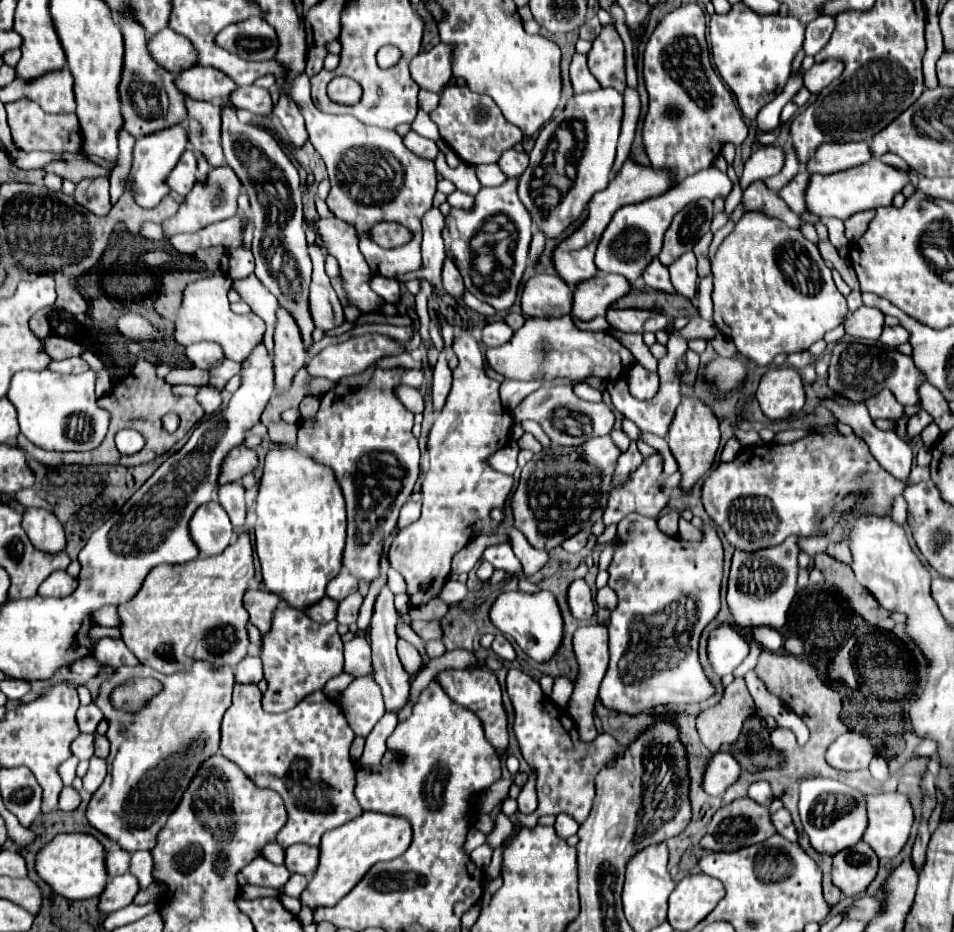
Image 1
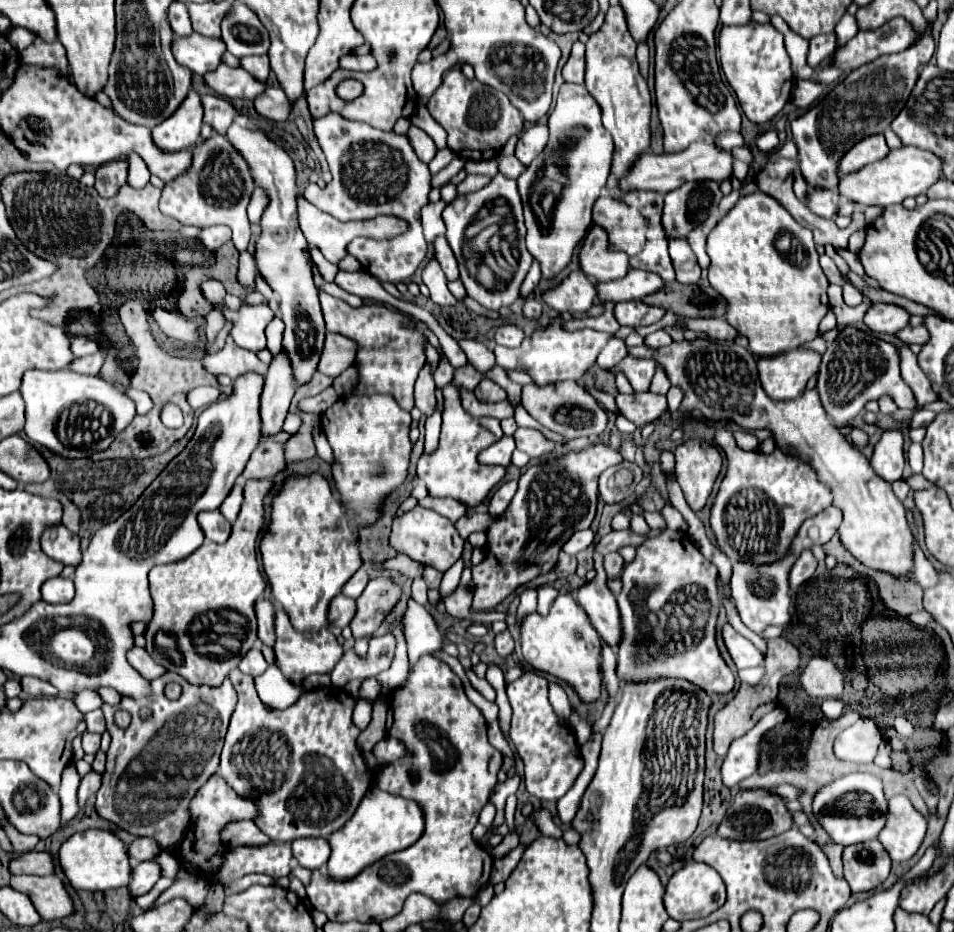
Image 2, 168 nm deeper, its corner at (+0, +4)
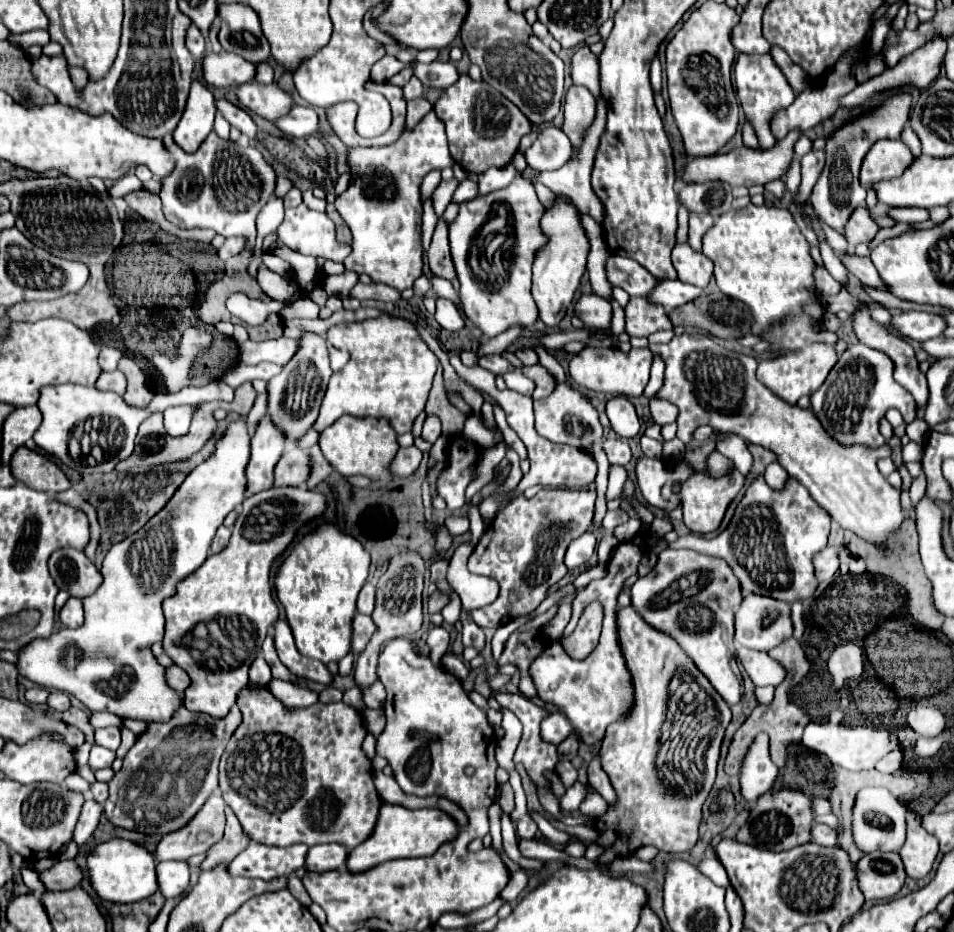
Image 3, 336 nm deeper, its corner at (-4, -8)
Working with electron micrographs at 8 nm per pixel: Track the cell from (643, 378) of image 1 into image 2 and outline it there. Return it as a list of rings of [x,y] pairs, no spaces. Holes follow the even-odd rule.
[[[627,354],[617,366],[613,366],[609,372],[611,374],[625,374],[629,384],[633,386],[635,392],[647,392],[649,382],[655,374],[657,362],[653,358],[635,358],[633,354]]]

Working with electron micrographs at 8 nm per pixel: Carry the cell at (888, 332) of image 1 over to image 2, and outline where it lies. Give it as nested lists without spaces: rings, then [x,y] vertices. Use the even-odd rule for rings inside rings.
[[[907,326],[907,328],[899,330],[895,336],[897,336],[901,342],[905,342],[905,344],[921,344],[921,346],[929,340],[929,332],[927,332],[923,326],[919,326],[919,328]]]

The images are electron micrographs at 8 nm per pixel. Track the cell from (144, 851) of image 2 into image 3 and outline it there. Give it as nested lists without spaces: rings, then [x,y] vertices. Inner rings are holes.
[[[211,796],[205,806],[199,810],[197,818],[193,818],[193,822],[189,822],[189,826],[185,826],[185,830],[177,830],[177,834],[167,834],[165,838],[161,838],[161,842],[157,844],[153,856],[157,862],[163,860],[187,860],[195,854],[203,854],[207,852],[215,842],[219,842],[223,838],[223,828],[225,828],[225,802],[219,796]]]

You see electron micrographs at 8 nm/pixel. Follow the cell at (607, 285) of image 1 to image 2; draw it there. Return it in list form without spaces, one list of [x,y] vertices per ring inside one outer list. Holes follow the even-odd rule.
[[[629,270],[629,274],[621,280],[611,280],[611,282],[601,282],[597,284],[599,300],[613,300],[613,302],[623,302],[623,300],[637,300],[645,298],[657,290],[661,290],[665,282],[661,280],[659,274],[653,274],[649,270]]]

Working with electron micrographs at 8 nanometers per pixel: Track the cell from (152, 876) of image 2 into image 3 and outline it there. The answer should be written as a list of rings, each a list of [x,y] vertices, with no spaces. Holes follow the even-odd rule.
[[[159,862],[157,864],[157,884],[165,898],[177,898],[189,886],[189,866],[187,862]]]

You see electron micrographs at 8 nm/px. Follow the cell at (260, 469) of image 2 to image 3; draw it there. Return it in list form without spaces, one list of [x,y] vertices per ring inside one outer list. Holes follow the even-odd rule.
[[[291,446],[275,466],[275,486],[303,486],[309,478],[309,452]]]

